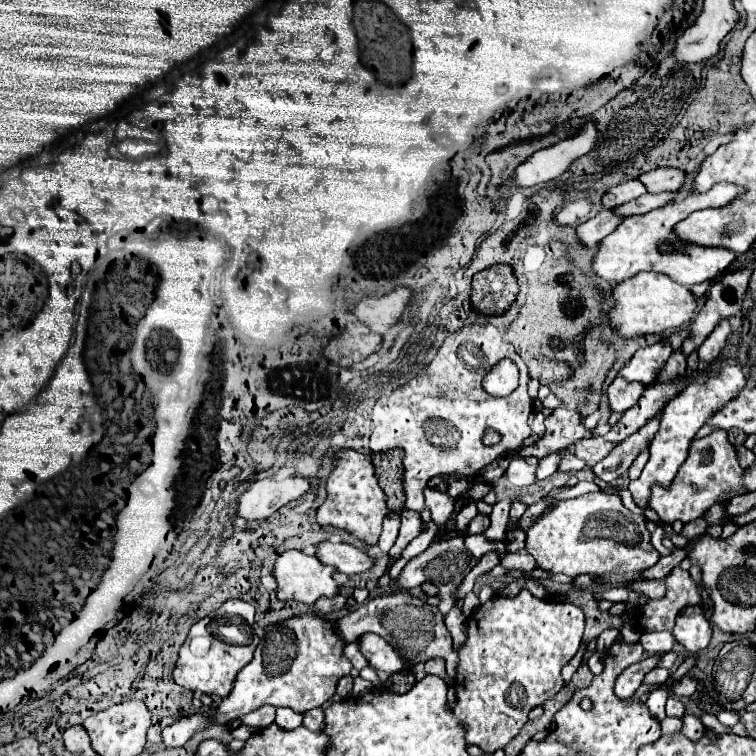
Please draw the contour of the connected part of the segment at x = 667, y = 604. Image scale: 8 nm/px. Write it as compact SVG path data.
M676 565L666 577L666 595L656 601L648 601L632 613L640 631L672 631L678 611L686 605L700 603L700 593L694 579L686 569Z

